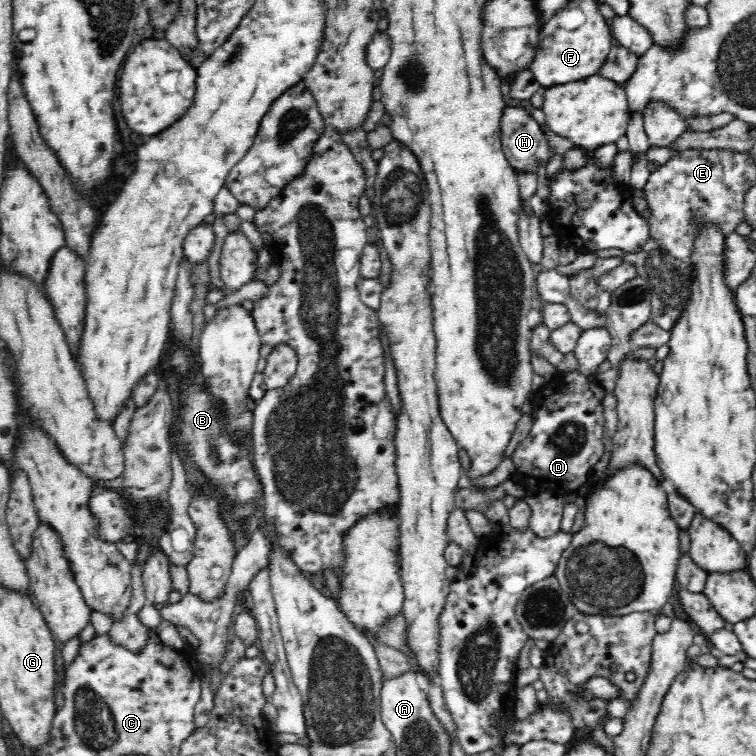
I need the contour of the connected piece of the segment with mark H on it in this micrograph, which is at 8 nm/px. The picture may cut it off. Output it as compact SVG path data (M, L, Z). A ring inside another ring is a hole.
M507 106L501 122L501 148L509 165L520 174L538 174L550 162L550 140L522 106Z

